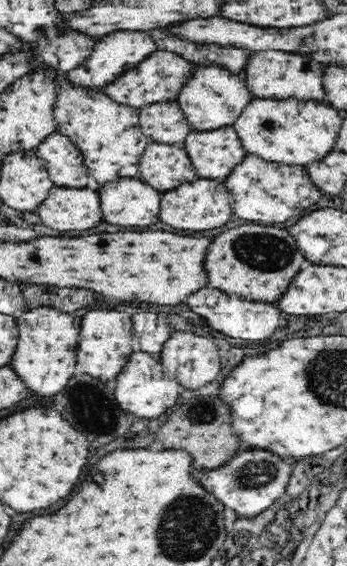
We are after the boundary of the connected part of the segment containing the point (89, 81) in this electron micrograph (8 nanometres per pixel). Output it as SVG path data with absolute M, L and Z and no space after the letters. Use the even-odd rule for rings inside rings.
M115 30L106 33L96 39L93 53L85 63L76 70L66 72L65 76L77 85L85 87L93 87L98 89L102 84L109 83L115 79L117 75L121 75L131 67L135 67L138 63L147 59L152 53L157 51L156 43L153 41L150 31L131 31L131 30Z

